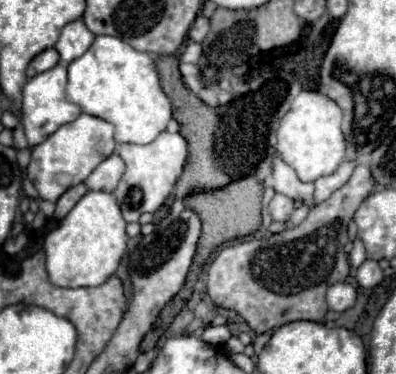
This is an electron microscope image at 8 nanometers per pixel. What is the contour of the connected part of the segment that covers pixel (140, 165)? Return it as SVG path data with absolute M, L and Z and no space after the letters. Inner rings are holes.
M162 131L158 139L148 145L132 145L132 143L120 145L118 155L124 159L126 171L114 195L118 199L124 219L130 223L130 221L138 221L142 213L154 213L158 207L162 207L166 197L172 193L174 183L182 175L182 167L188 157L188 143L180 133Z

